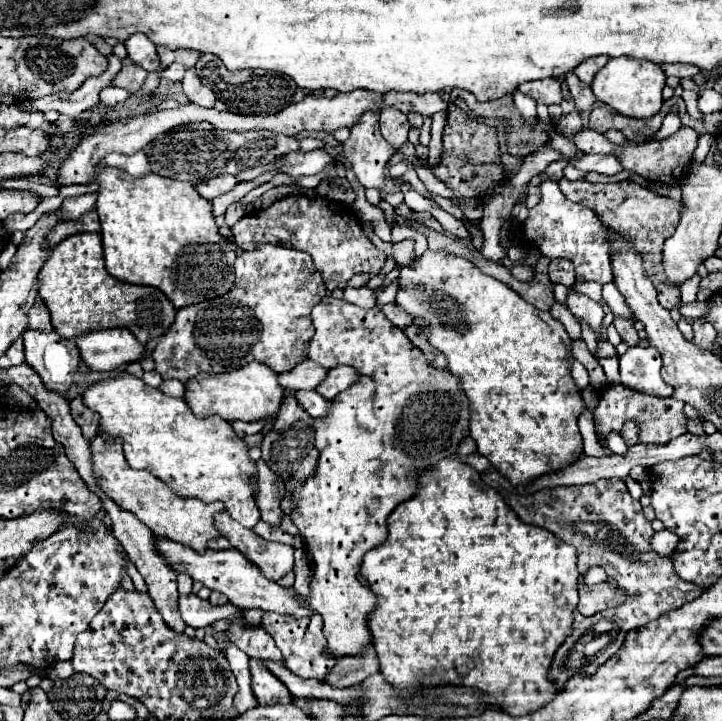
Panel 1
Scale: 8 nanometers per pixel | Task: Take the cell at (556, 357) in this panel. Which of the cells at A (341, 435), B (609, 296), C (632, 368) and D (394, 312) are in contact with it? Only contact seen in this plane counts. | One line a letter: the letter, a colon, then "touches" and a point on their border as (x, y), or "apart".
A: touches (465, 397)
B: apart
C: apart
D: touches (403, 310)

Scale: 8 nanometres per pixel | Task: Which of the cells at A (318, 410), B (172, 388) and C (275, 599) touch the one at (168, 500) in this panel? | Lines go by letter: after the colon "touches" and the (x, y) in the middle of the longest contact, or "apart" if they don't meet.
A: apart
B: apart
C: touches (182, 544)

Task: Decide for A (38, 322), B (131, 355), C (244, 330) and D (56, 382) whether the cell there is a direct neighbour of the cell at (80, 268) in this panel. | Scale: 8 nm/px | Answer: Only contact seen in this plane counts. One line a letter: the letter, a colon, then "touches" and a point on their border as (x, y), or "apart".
A: touches (47, 311)
B: touches (111, 328)
C: touches (170, 325)
D: touches (61, 336)

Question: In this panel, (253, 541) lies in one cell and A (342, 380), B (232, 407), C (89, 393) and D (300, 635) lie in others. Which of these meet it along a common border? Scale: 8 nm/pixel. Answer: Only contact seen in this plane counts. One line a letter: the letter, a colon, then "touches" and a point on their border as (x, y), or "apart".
A: apart
B: apart
C: touches (237, 521)
D: apart

